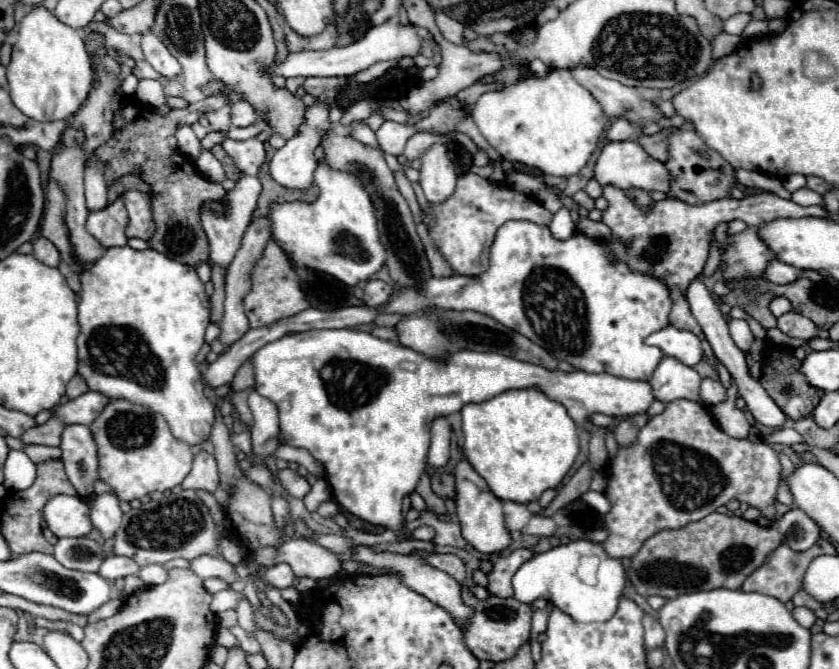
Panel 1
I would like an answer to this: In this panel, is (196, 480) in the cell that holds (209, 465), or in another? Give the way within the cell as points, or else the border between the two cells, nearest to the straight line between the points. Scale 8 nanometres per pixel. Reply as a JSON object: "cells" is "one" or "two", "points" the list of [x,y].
{"cells":"one","points":[[207,476]]}

